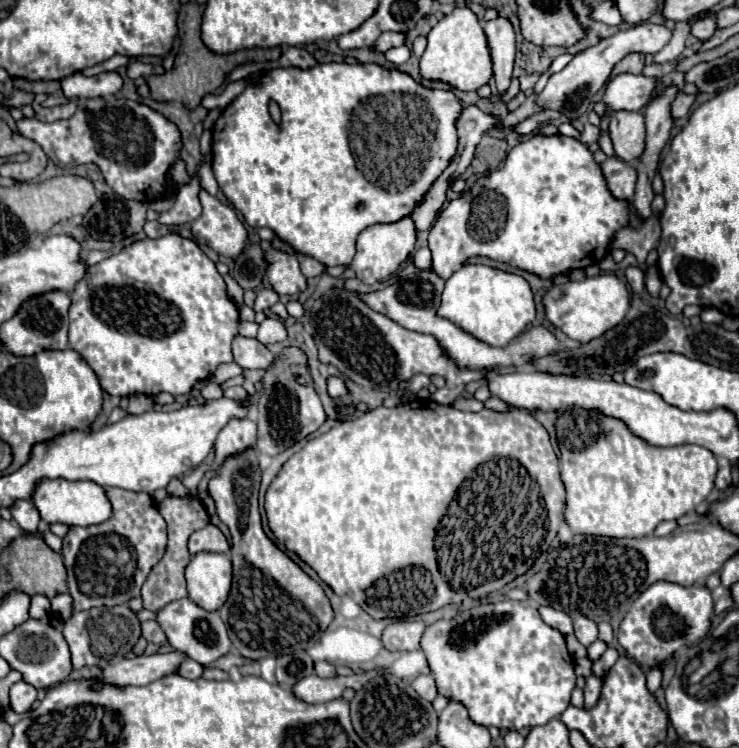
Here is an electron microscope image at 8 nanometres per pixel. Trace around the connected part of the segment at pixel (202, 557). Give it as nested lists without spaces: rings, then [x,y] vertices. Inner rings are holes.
[[[198,552],[190,558],[186,568],[188,596],[204,610],[218,610],[232,580],[232,562],[220,552]]]

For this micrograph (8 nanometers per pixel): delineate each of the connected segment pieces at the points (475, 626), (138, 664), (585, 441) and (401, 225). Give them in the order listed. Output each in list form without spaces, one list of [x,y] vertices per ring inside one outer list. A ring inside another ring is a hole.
[[[502,600],[476,606],[448,620],[436,620],[426,626],[420,648],[428,660],[430,674],[436,680],[438,694],[452,702],[464,704],[470,720],[480,726],[496,726],[502,730],[532,728],[558,718],[566,706],[570,706],[570,694],[576,686],[574,658],[568,658],[564,634],[544,624],[538,608],[530,602]]]
[[[166,652],[166,654],[142,654],[134,658],[124,658],[118,664],[102,664],[102,682],[118,684],[118,686],[144,686],[156,682],[164,676],[178,672],[180,664],[188,658],[186,652]]]
[[[566,408],[558,412],[556,436],[560,448],[560,476],[566,488],[564,518],[574,534],[594,534],[610,538],[642,538],[650,536],[662,520],[676,520],[696,510],[708,500],[718,472],[716,458],[710,450],[694,444],[672,448],[652,446],[630,432],[630,428],[612,416],[584,408]]]
[[[404,216],[404,218],[400,218],[398,222],[392,222],[392,224],[368,226],[358,236],[356,256],[350,264],[350,268],[356,272],[356,278],[366,282],[366,284],[380,282],[380,280],[388,278],[392,272],[398,270],[398,266],[414,250],[414,242],[416,242],[416,228],[414,228],[414,222],[412,222],[412,216]]]

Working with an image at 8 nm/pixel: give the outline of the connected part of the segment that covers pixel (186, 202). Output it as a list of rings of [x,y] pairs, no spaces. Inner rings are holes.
[[[192,178],[188,184],[178,188],[174,206],[168,212],[160,214],[160,224],[166,226],[182,226],[192,220],[196,220],[202,214],[202,206],[198,200],[200,184],[196,178]]]

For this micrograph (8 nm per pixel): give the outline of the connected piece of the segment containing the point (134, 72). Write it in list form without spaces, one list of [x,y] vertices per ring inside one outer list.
[[[134,60],[134,62],[130,62],[128,64],[128,68],[126,68],[126,74],[132,78],[132,80],[136,80],[136,78],[140,78],[140,76],[150,76],[154,72],[154,68],[152,68],[152,64],[144,64],[144,62],[140,62],[140,60]]]

